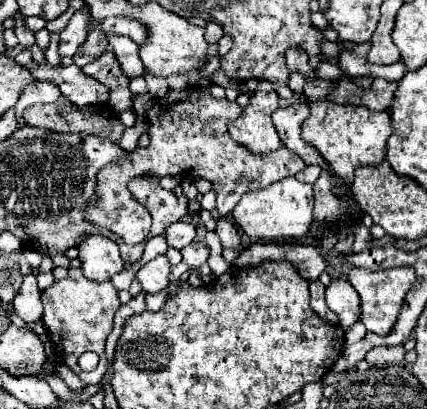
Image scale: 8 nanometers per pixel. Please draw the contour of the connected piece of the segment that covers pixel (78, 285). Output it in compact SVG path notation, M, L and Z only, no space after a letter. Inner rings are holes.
M69 269L69 275L65 279L55 281L55 285L51 285L49 289L43 291L41 295L43 301L43 325L53 341L55 347L55 359L63 365L67 365L73 373L79 375L79 379L85 385L91 383L99 383L103 379L103 375L107 373L107 355L105 355L105 339L113 329L113 317L115 311L119 309L119 297L117 297L117 289L113 287L111 281L89 281L83 277L81 269ZM85 351L93 351L99 355L99 365L97 369L85 373L81 371L77 359L85 353Z

